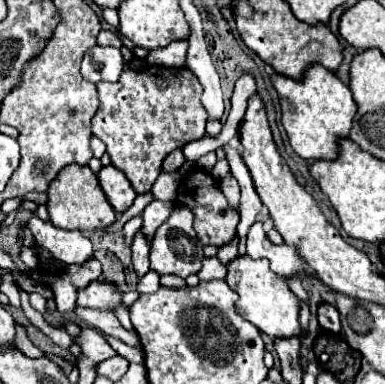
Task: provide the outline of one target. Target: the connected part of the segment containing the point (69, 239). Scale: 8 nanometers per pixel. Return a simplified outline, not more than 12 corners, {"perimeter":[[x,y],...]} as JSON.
{"perimeter":[[33,215],[35,243],[65,265],[93,257],[87,235]]}

